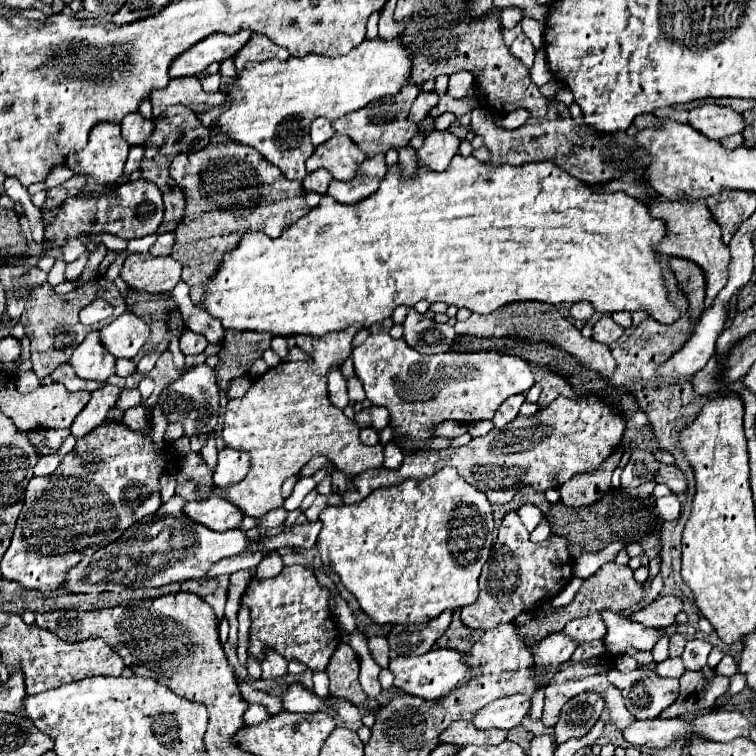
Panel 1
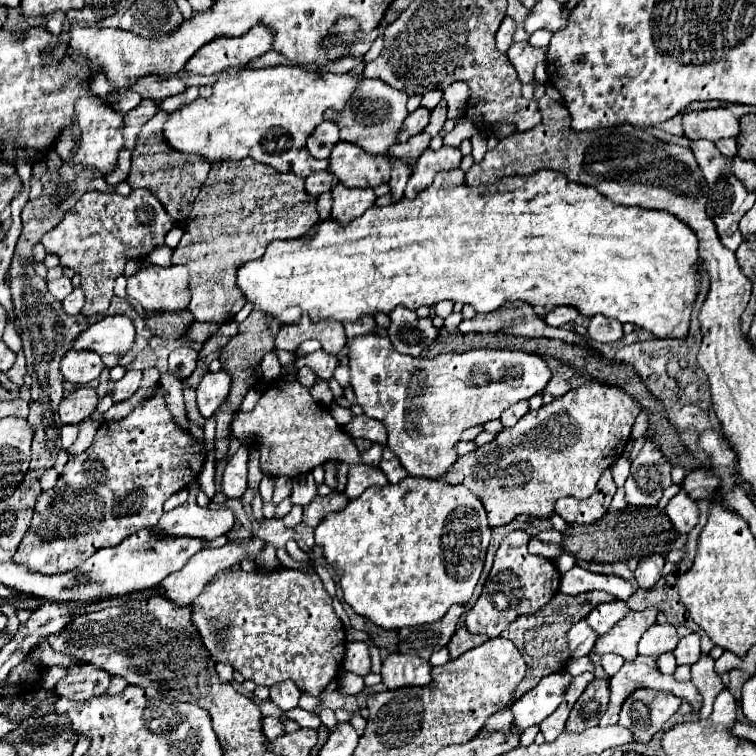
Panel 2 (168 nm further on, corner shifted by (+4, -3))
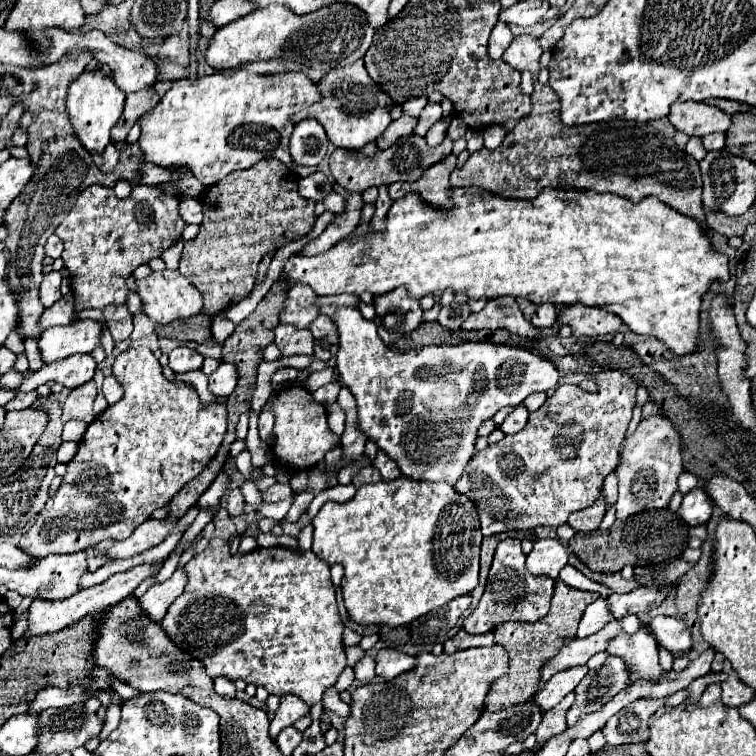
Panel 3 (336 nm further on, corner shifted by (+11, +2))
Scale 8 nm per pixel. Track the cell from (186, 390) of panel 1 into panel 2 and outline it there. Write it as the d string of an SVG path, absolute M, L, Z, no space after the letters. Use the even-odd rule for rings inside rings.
M207 372L197 388L197 408L203 418L209 418L229 396L231 376L227 372Z

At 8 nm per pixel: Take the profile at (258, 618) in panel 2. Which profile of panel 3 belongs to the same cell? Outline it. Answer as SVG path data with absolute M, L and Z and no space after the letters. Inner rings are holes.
M212 539L204 553L196 555L194 559L190 559L186 563L186 571L188 571L186 589L172 603L172 607L168 609L166 617L162 619L162 625L164 625L164 631L172 637L172 641L176 645L180 645L180 649L188 651L192 657L196 657L196 659L200 659L204 663L206 673L210 677L226 675L232 681L242 677L246 683L252 683L256 687L262 685L262 687L268 689L268 693L274 693L274 695L292 693L292 695L300 697L310 707L316 705L322 699L324 689L328 689L328 687L332 687L336 683L340 671L346 667L346 655L344 655L344 645L342 645L342 629L344 629L344 625L342 625L338 609L336 609L336 593L334 593L334 585L330 581L330 567L326 565L326 561L318 559L312 551L296 553L296 551L290 551L290 549L284 549L284 547L270 547L270 549L258 547L258 549L254 549L248 555L230 555L228 543L224 539Z

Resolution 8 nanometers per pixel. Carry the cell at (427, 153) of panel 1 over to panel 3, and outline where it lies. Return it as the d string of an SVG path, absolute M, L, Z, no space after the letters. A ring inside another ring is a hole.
M450 153L448 157L444 157L444 161L438 161L436 165L432 165L432 169L426 169L424 175L412 183L392 183L388 187L392 201L404 197L410 191L418 191L422 195L424 201L436 205L436 207L444 207L448 209L452 203L448 199L448 191L450 189L450 173L456 169L456 155Z

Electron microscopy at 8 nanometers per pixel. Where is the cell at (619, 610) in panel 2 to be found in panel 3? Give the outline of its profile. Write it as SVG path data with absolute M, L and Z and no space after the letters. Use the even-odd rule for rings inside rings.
M650 585L650 587L638 587L624 595L612 593L608 597L608 607L612 609L614 619L622 619L626 615L648 613L650 609L662 603L668 589L670 587L664 587L664 585Z

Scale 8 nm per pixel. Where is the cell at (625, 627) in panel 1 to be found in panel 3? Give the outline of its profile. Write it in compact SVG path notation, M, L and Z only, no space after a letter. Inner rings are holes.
M658 615L648 623L648 631L654 635L658 647L668 649L670 653L688 651L692 647L690 631L682 619Z

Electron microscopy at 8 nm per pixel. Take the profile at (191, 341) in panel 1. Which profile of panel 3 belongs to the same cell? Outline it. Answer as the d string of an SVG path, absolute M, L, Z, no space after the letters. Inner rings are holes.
M180 345L180 347L174 347L168 355L168 365L174 373L188 373L188 371L196 371L202 367L202 361L204 357L200 353L196 353L194 349L186 347L186 345Z

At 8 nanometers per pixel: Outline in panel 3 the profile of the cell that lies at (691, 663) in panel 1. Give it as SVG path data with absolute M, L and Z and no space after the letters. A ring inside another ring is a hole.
M728 675L726 681L718 681L722 687L722 701L728 707L740 707L744 701L750 701L754 697L754 689L744 685L736 675Z

